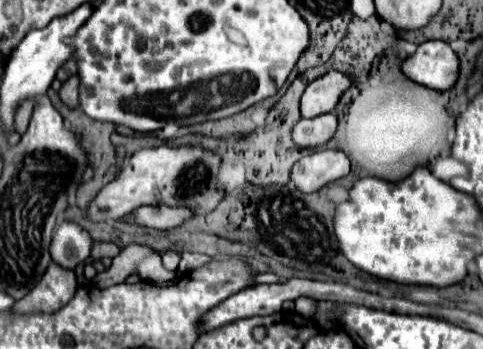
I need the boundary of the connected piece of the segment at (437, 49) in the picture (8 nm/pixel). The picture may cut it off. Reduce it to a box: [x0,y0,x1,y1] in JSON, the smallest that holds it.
[402,41,460,91]

